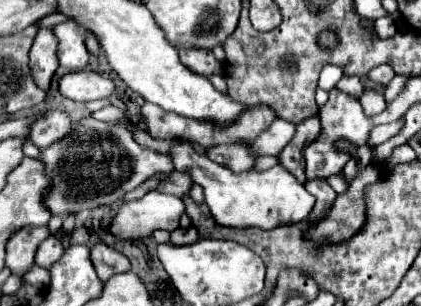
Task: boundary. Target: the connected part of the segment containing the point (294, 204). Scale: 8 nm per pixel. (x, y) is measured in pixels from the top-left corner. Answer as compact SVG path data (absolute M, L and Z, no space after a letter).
M171 139L171 153L169 157L175 163L177 171L189 171L191 179L203 187L205 203L211 209L215 223L223 227L259 227L259 229L275 229L281 225L293 225L305 219L315 199L307 193L307 189L281 165L275 165L265 171L251 169L247 173L235 173L211 159L195 153L193 145L183 139Z

